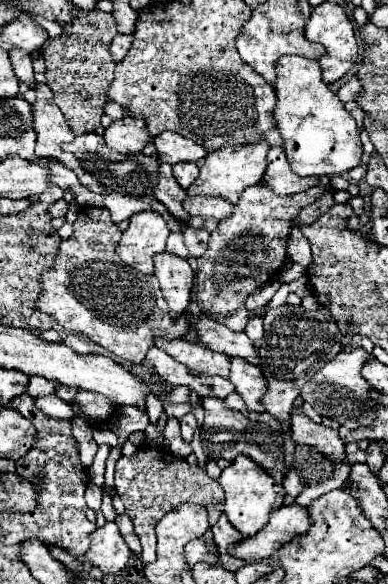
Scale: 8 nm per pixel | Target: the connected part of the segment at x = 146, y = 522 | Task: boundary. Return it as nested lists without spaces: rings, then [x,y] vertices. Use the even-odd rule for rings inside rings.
[[[142,444],[134,456],[122,456],[116,462],[116,494],[122,498],[126,506],[126,514],[130,516],[134,524],[134,532],[140,538],[142,544],[142,560],[144,564],[156,560],[156,534],[154,526],[156,522],[176,506],[184,502],[194,504],[208,504],[208,502],[222,502],[224,492],[220,490],[220,484],[212,480],[206,472],[200,468],[192,468],[184,458],[176,458],[174,454],[168,454],[168,448],[146,448],[150,444]]]

